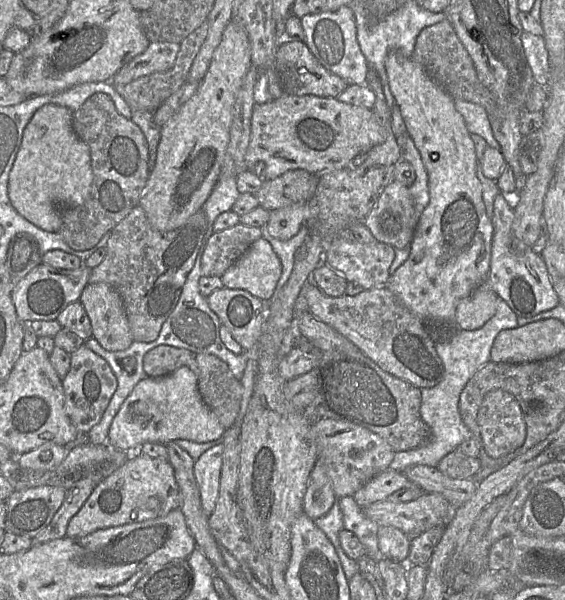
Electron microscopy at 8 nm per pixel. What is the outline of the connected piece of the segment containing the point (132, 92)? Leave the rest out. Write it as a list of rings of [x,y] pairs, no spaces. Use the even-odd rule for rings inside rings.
[[[205,20],[197,29],[190,33],[181,43],[180,48],[171,69],[164,72],[155,72],[140,77],[125,86],[114,86],[122,95],[131,111],[156,111],[163,102],[176,92],[188,79],[191,65],[198,54],[208,33],[208,22]]]

